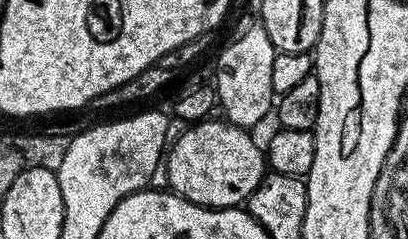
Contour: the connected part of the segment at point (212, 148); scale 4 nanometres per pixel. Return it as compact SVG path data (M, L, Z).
M225 119L214 120L191 124L183 128L186 130L178 138L173 138L165 154L168 186L194 205L205 205L207 209L233 209L245 203L266 176L266 155L263 146L257 145L247 130L231 125Z

